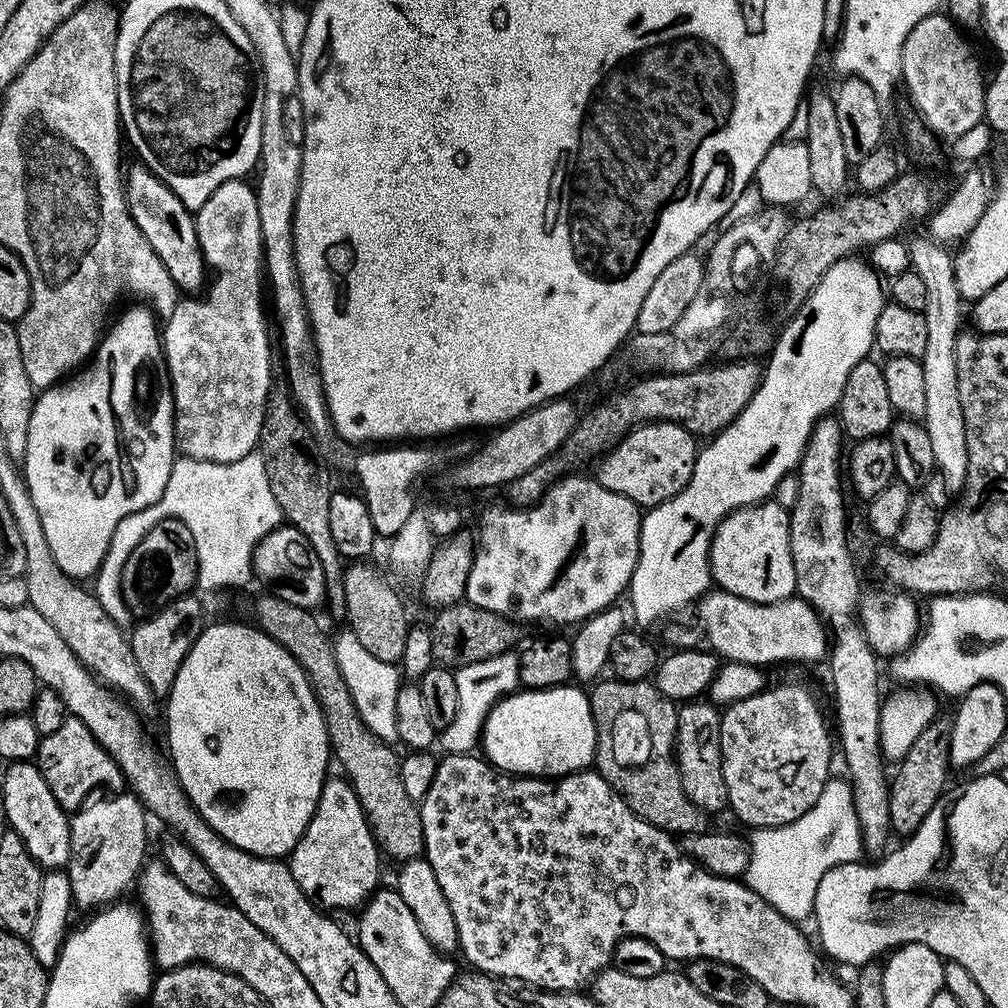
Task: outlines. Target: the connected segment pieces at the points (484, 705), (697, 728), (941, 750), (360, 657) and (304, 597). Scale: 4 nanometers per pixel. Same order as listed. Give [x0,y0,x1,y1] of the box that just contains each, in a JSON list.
[[450,650,521,754],[674,698,728,814],[888,714,952,838],[332,630,402,743],[252,526,326,610]]

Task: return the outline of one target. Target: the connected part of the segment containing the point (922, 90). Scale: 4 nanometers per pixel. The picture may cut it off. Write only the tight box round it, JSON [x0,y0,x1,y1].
[900,15,986,138]

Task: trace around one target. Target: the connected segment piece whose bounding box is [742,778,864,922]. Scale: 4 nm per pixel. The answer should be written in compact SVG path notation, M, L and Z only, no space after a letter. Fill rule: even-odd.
M829 779L828 784L818 794L818 802L802 814L794 822L777 828L758 828L747 837L750 848L750 862L744 871L743 881L752 888L762 899L770 902L774 910L778 910L788 920L804 922L804 919L813 915L814 894L818 894L818 882L822 882L826 870L834 870L834 866L855 864L861 859L864 852L864 843L860 833L860 823L856 807L852 801L852 785L847 779Z

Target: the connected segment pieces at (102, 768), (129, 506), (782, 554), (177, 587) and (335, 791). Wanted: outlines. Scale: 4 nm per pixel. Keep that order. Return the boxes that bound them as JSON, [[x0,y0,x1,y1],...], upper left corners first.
[[34,714,126,814],[22,306,178,582],[708,502,796,602],[121,520,197,617],[290,775,382,909]]

